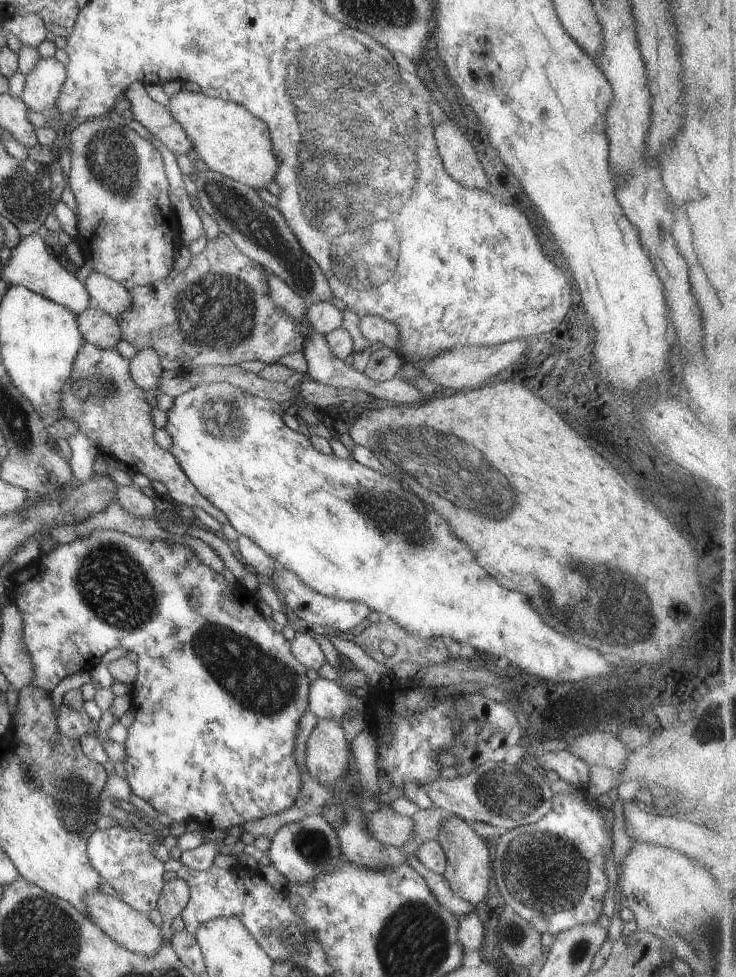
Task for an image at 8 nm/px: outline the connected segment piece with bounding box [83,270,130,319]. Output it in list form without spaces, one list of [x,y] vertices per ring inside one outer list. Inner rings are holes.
[[[92,270],[85,278],[83,286],[95,308],[114,319],[130,305],[129,291],[104,274]]]

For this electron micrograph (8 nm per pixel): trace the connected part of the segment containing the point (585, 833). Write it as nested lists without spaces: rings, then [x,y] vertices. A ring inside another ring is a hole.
[[[552,795],[551,810],[536,823],[521,825],[505,831],[499,837],[491,859],[491,873],[499,894],[506,906],[523,920],[529,921],[537,932],[555,934],[570,926],[595,923],[601,914],[607,880],[602,864],[605,854],[611,850],[611,831],[601,819],[600,813],[592,810],[575,795]]]

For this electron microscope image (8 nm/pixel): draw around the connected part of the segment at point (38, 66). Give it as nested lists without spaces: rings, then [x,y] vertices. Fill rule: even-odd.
[[[55,57],[40,58],[24,74],[24,87],[20,99],[29,110],[48,117],[61,115],[56,108],[56,98],[65,80],[65,67]]]

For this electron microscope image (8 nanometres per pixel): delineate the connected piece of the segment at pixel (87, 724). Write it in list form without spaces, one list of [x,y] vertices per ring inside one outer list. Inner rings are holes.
[[[60,706],[55,718],[57,734],[67,740],[78,740],[86,732],[95,732],[98,722],[94,722],[87,716],[84,709],[71,710]]]

